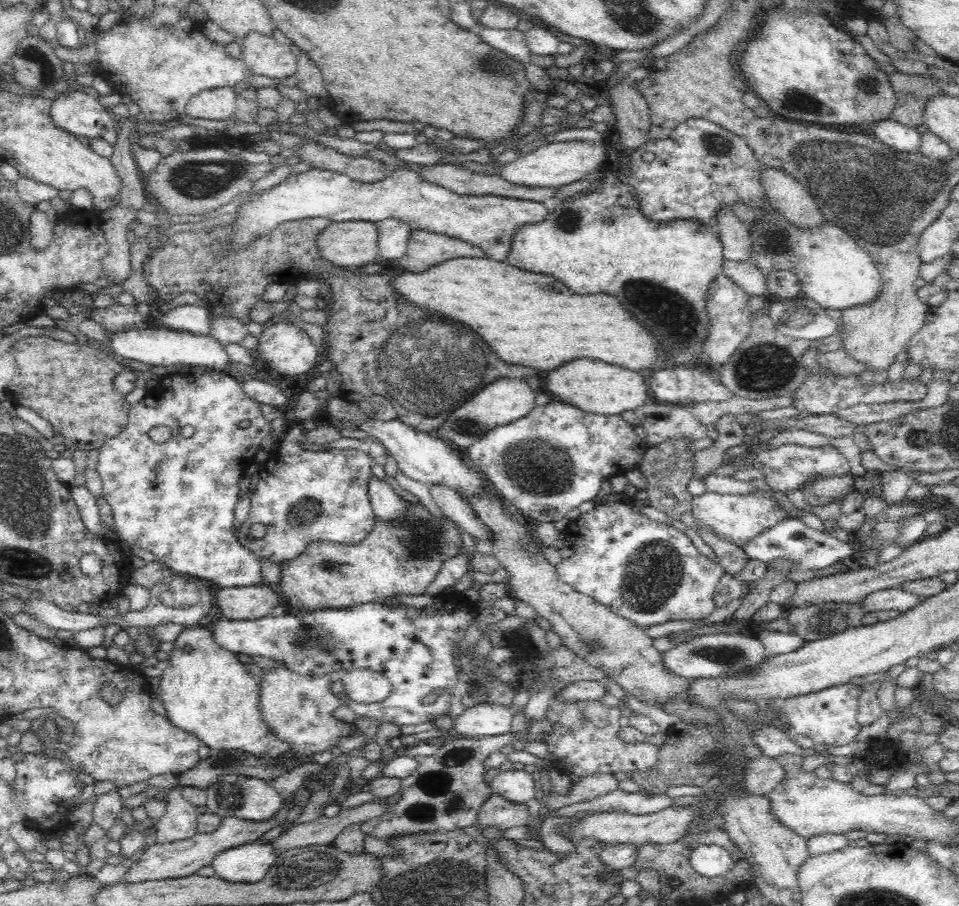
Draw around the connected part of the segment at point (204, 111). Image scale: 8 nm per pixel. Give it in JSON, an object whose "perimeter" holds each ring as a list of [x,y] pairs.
{"perimeter":[[[233,88],[207,89],[198,92],[184,108],[184,117],[226,120],[236,110],[237,93]]]}

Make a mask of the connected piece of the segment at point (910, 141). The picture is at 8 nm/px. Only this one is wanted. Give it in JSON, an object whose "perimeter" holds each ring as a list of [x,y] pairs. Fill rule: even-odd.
{"perimeter":[[[892,117],[876,120],[871,126],[870,132],[888,144],[890,148],[895,148],[900,152],[920,151],[920,133],[915,128],[900,124]]]}

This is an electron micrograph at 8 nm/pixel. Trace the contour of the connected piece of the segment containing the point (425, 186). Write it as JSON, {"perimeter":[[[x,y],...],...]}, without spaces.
{"perimeter":[[[313,167],[305,172],[290,174],[284,181],[262,192],[255,193],[252,189],[246,190],[240,197],[242,204],[240,204],[239,211],[234,212],[235,221],[232,222],[232,232],[228,234],[222,248],[218,248],[222,255],[229,255],[238,249],[253,245],[254,241],[265,237],[283,222],[322,217],[329,218],[331,222],[370,221],[377,223],[384,219],[398,219],[407,222],[414,231],[427,230],[431,233],[460,238],[487,252],[486,256],[492,260],[506,260],[506,254],[510,252],[512,235],[518,226],[528,224],[528,222],[538,222],[546,218],[548,214],[548,210],[541,202],[533,200],[504,198],[493,194],[482,194],[482,196],[456,194],[435,182],[428,182],[420,176],[418,171],[407,168],[396,169],[386,178],[376,182],[360,182],[350,178],[347,174]]]}

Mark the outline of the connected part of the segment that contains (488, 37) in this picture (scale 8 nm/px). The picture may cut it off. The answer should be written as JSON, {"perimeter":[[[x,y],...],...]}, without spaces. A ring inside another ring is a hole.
{"perimeter":[[[476,22],[474,32],[496,50],[504,52],[510,58],[530,64],[530,49],[525,41],[525,33],[517,29],[493,29]]]}

